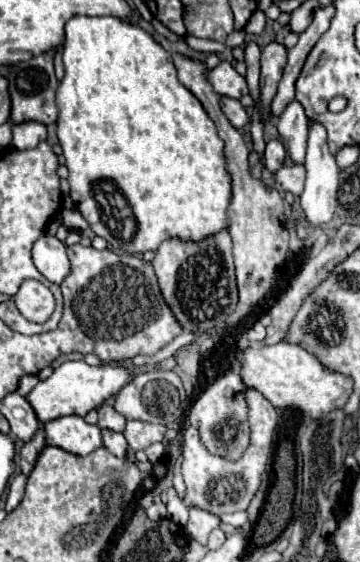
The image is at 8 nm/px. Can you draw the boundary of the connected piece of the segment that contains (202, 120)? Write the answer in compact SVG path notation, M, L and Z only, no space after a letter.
M74 16L66 22L66 36L64 36L64 68L66 74L56 92L56 106L58 106L58 138L64 150L66 166L68 166L68 182L70 182L70 198L74 200L76 208L90 224L90 228L108 240L120 252L128 254L144 254L146 250L156 250L164 240L178 236L182 240L202 240L204 236L212 236L228 226L228 204L232 196L230 174L226 172L226 158L224 158L224 142L220 140L216 126L204 112L202 104L196 96L178 82L176 68L172 64L172 56L154 40L150 32L140 28L138 24L130 24L116 16Z

